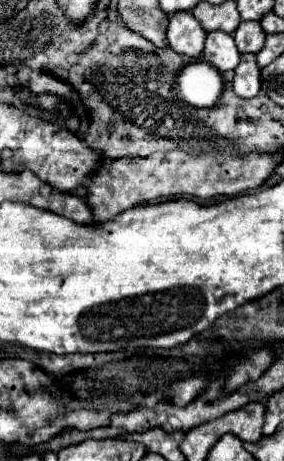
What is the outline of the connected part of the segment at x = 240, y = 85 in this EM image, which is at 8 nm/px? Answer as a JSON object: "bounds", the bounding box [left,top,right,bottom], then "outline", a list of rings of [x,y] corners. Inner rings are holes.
{"bounds":[234,53,260,97],"outline":[[[244,53],[240,57],[238,67],[234,69],[234,93],[240,97],[254,97],[260,91],[260,69],[256,65],[256,57],[252,53]]]}

